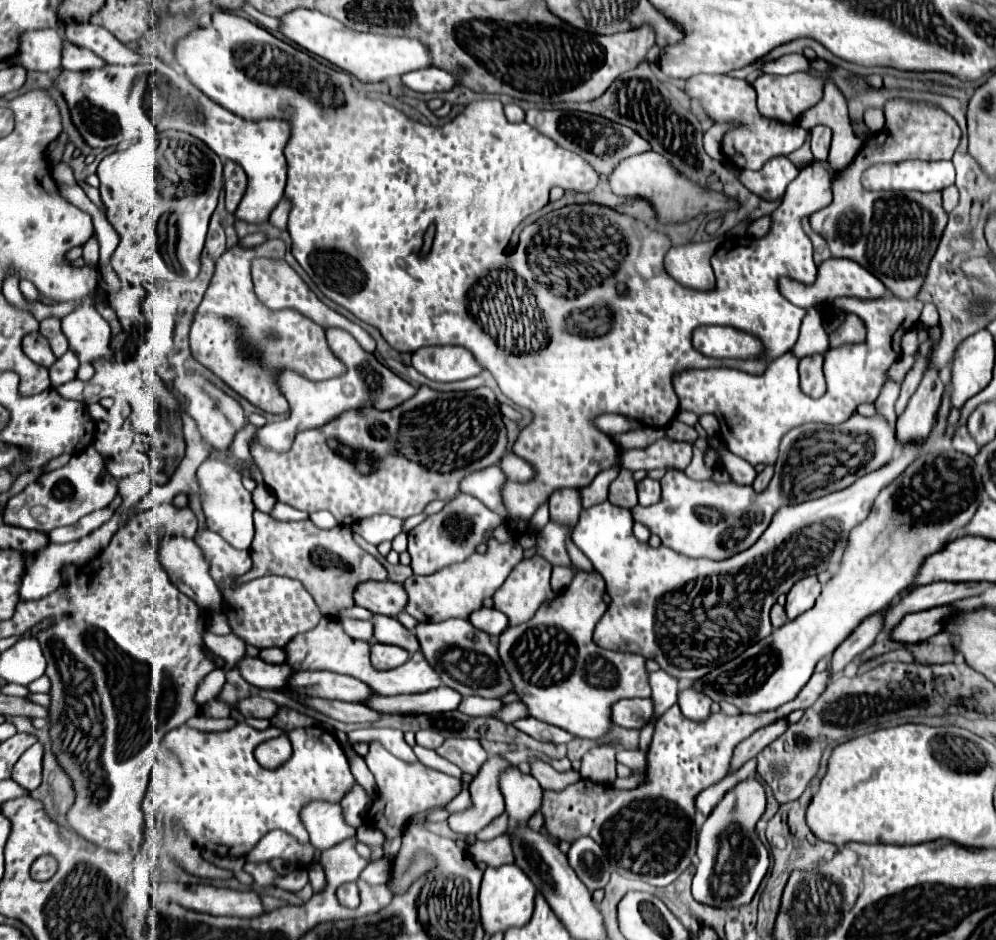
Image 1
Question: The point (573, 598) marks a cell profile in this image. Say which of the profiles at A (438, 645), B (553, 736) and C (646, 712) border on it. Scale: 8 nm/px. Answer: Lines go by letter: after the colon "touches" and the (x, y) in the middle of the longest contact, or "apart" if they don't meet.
A: touches (504, 665)
B: touches (553, 725)
C: touches (624, 699)

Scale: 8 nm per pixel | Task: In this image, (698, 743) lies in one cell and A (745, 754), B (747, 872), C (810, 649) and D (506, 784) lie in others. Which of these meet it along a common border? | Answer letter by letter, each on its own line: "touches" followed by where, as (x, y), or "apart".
A: touches (748, 737)
B: touches (696, 843)
C: touches (782, 703)
D: touches (541, 799)

